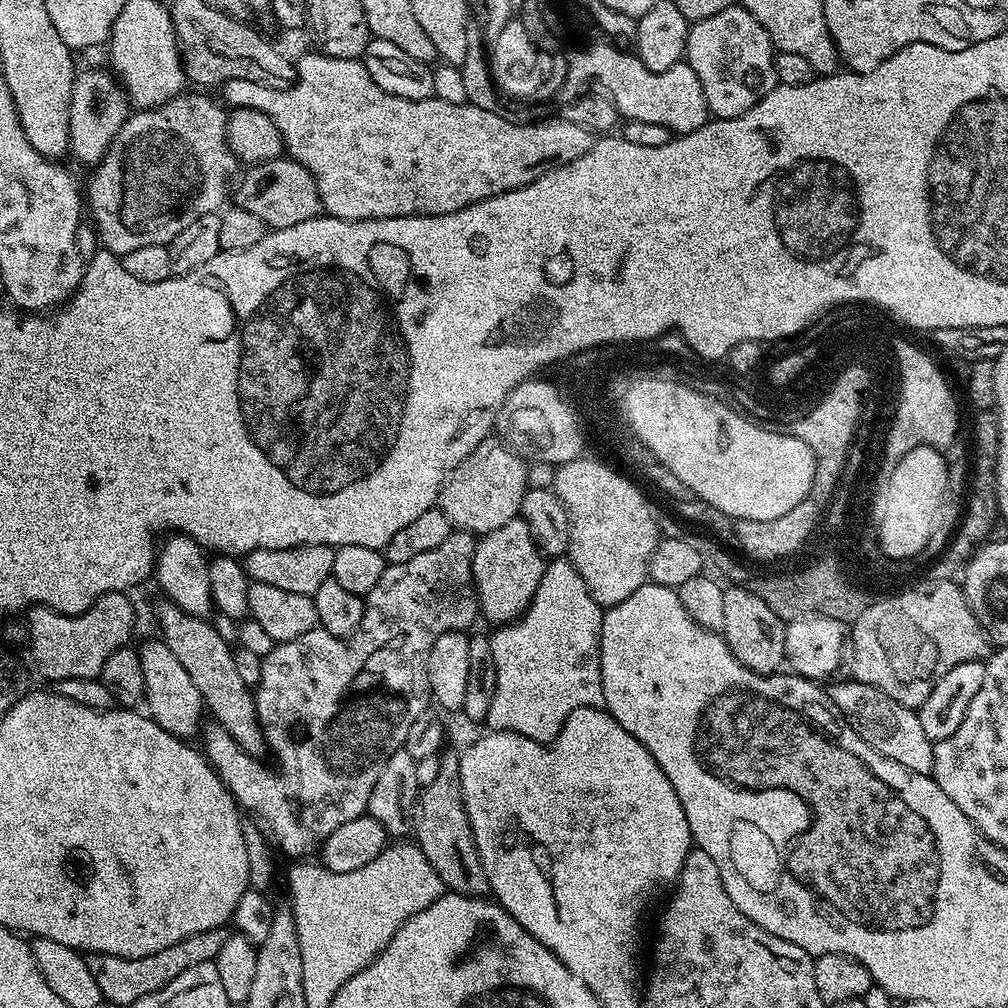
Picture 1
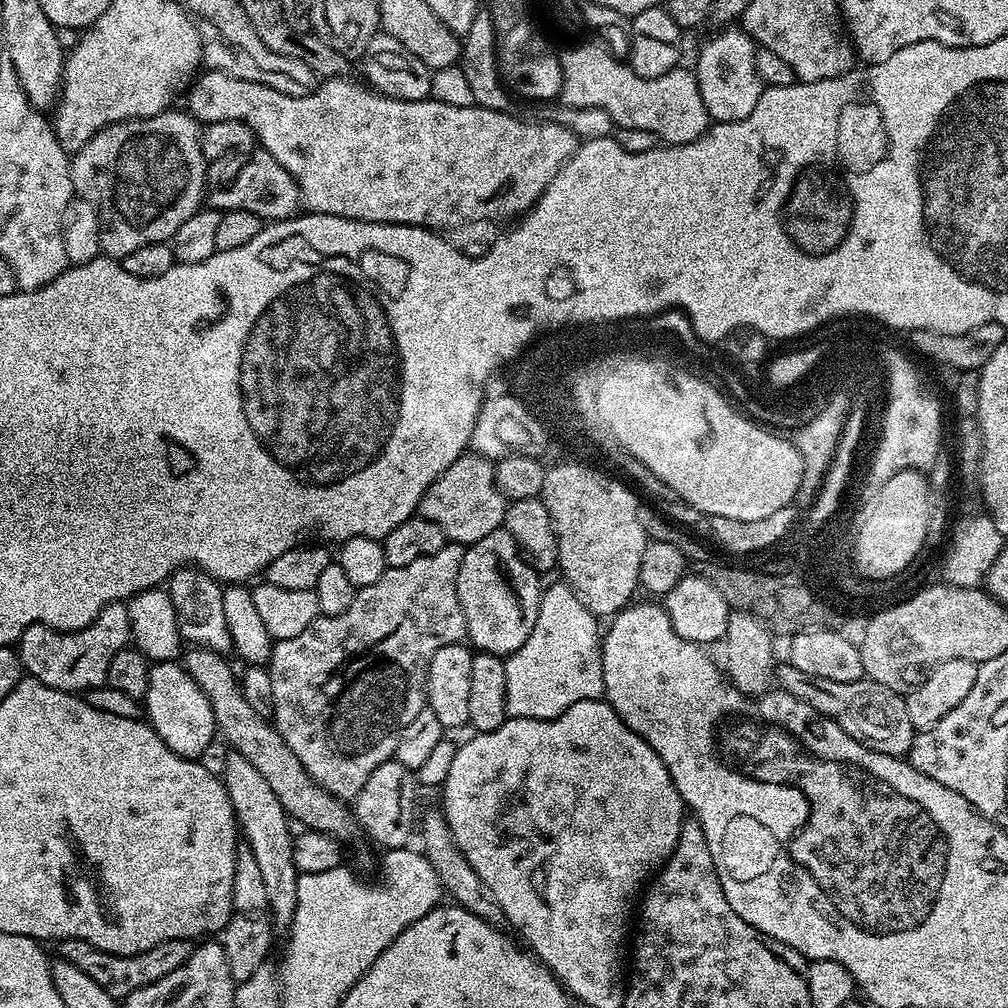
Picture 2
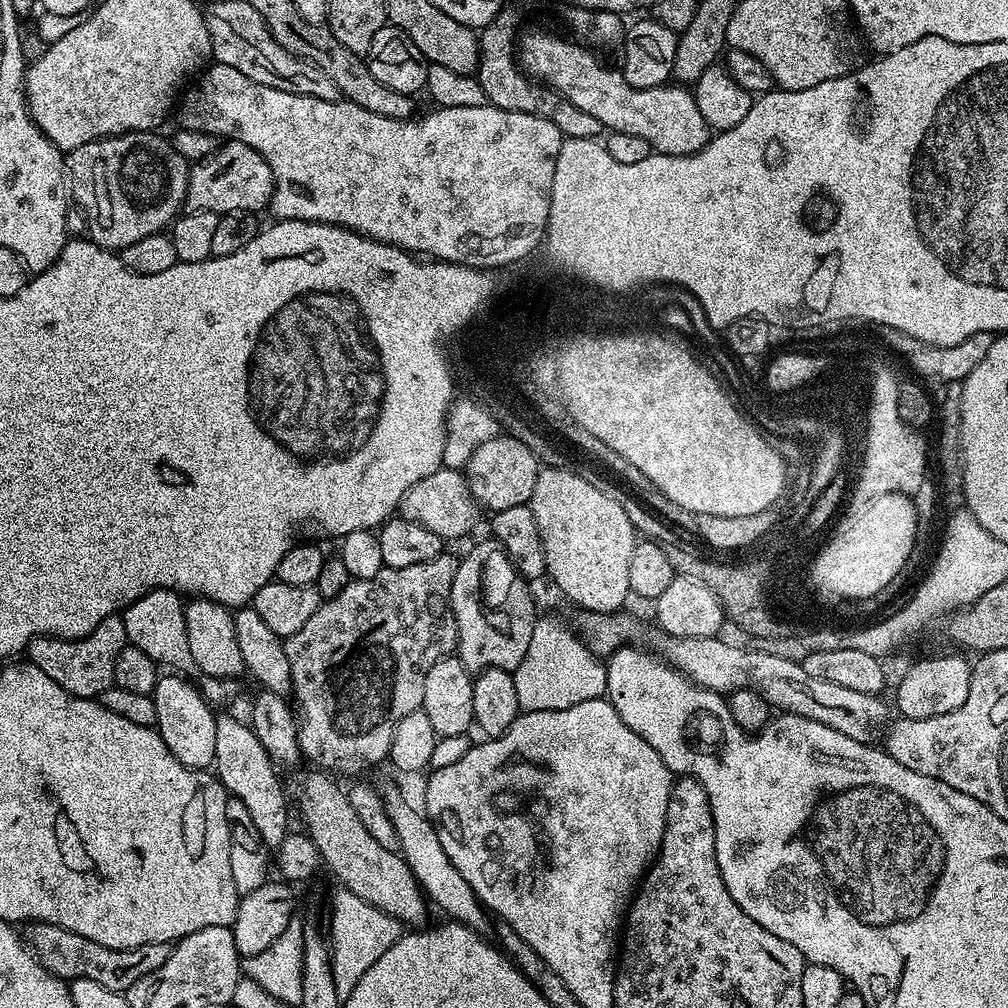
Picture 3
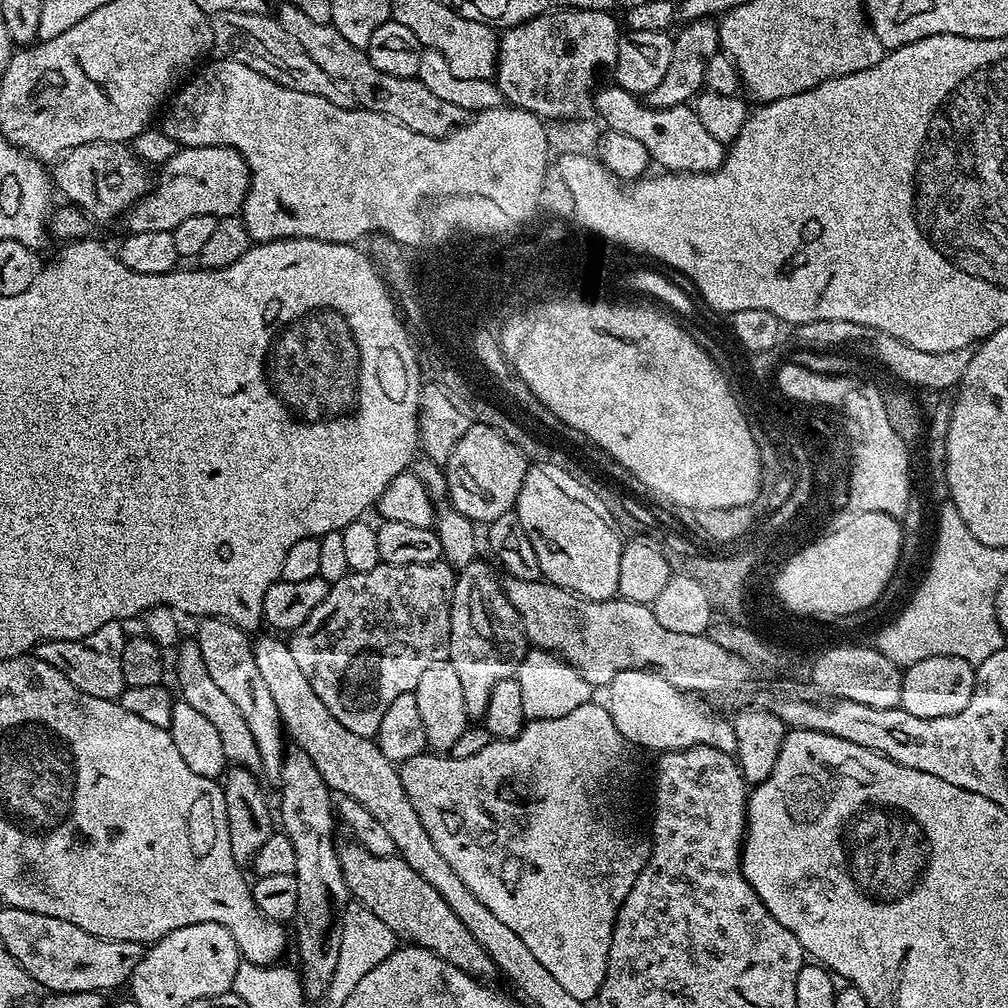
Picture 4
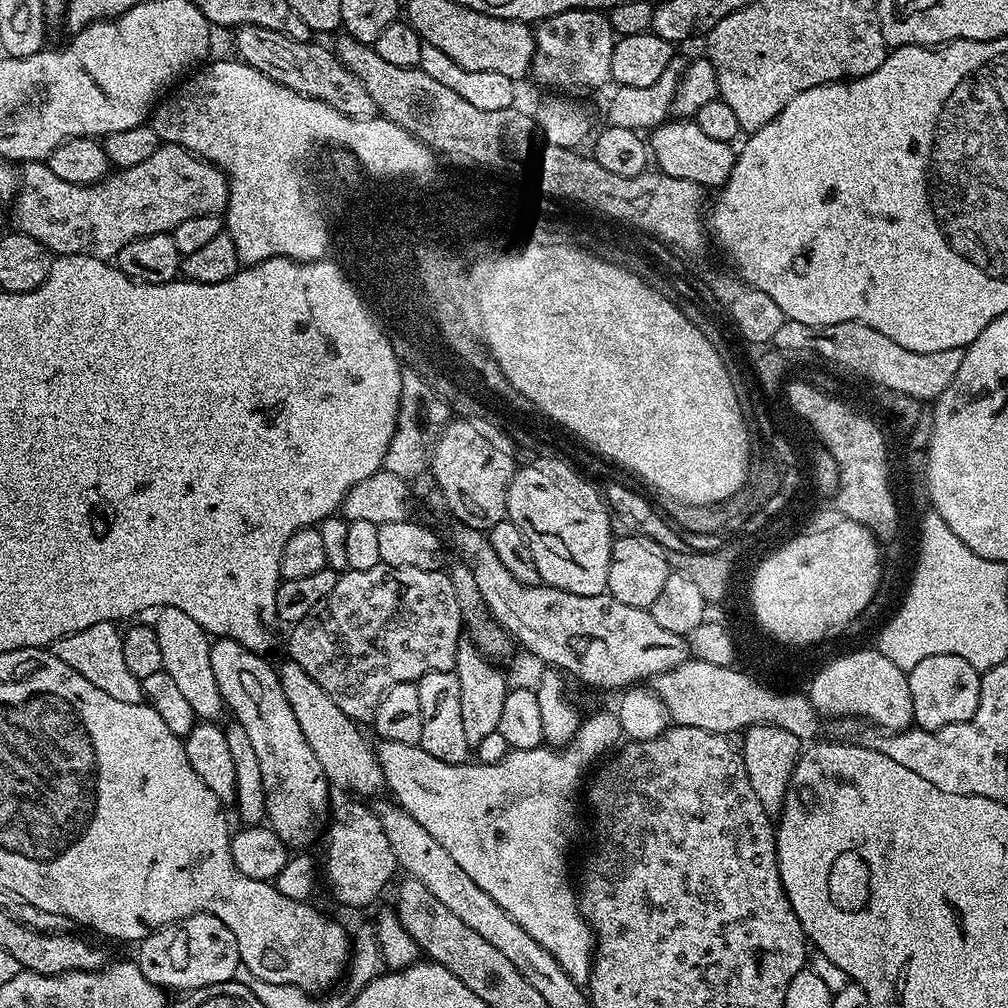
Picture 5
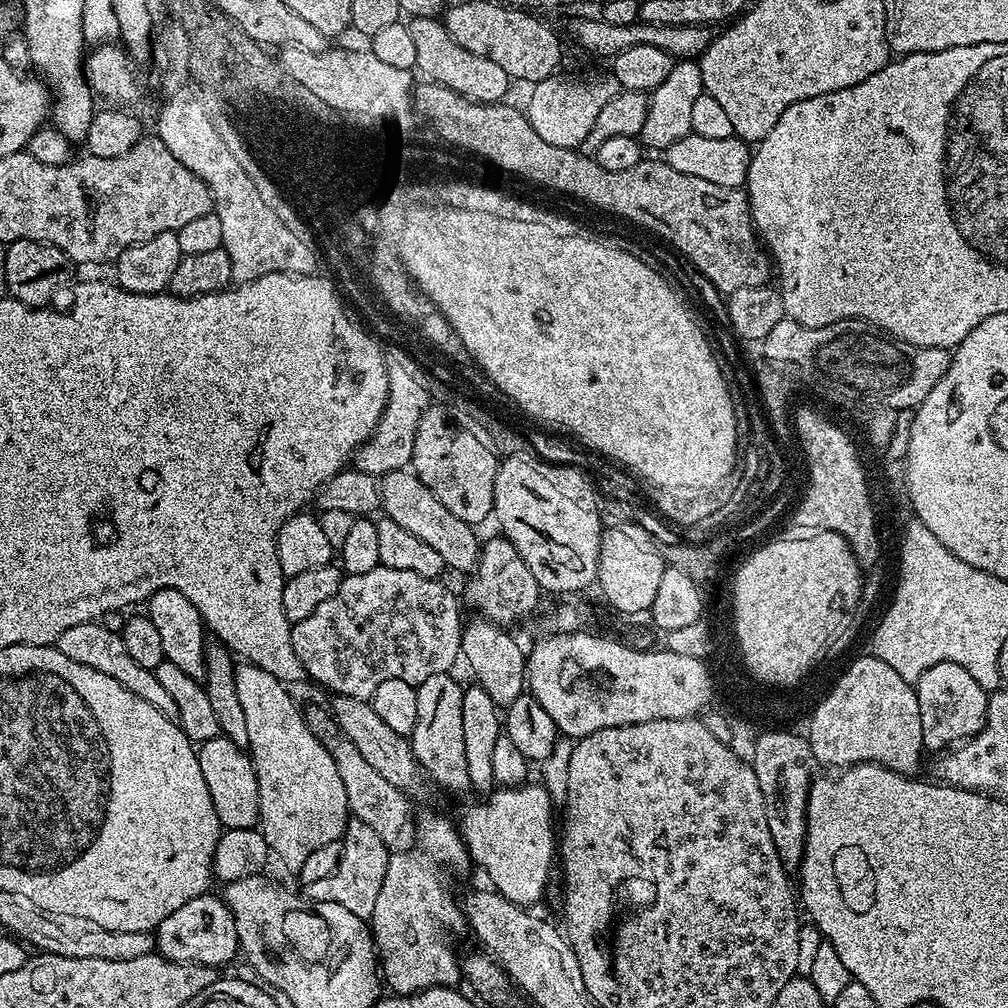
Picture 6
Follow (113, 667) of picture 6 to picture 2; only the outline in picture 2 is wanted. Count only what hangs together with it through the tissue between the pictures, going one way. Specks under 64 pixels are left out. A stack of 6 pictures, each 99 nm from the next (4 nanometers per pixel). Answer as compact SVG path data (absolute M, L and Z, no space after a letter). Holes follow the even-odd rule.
M117 602L106 606L90 626L77 632L59 632L45 624L31 624L18 641L20 667L31 679L54 690L83 694L92 688L103 688L108 682L110 661L118 650L129 647L132 630L128 605Z

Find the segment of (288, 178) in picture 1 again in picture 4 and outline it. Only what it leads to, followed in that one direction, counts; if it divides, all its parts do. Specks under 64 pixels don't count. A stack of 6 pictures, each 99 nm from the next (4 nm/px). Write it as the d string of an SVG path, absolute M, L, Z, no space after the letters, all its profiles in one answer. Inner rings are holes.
M184 146L173 152L172 156L162 165L159 165L158 175L154 180L154 187L148 195L143 196L133 208L126 213L126 226L128 232L145 232L146 230L162 230L170 232L194 214L210 214L217 218L237 215L243 209L244 199L250 186L250 170L238 154L238 150L226 146Z

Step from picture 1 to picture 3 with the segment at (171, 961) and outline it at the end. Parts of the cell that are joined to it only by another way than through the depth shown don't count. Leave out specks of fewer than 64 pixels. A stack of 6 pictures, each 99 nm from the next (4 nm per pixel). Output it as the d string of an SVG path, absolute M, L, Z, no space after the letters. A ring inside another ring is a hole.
M29 923L22 932L23 939L36 956L38 963L58 979L71 982L78 978L86 978L90 982L98 982L98 986L106 986L106 990L127 993L138 978L144 978L162 962L166 962L170 951L166 944L147 944L134 946L130 950L114 950L110 946L98 946L98 942L90 942L90 938L82 938L82 934L74 934L57 924Z

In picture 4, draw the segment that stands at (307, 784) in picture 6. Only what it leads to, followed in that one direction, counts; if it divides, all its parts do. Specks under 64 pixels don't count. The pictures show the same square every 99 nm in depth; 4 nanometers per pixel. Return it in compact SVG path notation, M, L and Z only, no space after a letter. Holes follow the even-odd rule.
M209 616L199 621L200 629L194 633L198 650L202 650L202 659L206 662L206 670L210 678L234 701L234 706L242 710L242 718L246 718L246 726L250 726L250 734L254 734L254 742L258 742L260 768L272 778L279 777L280 768L284 764L286 751L286 733L280 722L278 706L274 706L274 698L266 687L266 681L254 662L254 650L249 633L231 624L229 620L219 620Z

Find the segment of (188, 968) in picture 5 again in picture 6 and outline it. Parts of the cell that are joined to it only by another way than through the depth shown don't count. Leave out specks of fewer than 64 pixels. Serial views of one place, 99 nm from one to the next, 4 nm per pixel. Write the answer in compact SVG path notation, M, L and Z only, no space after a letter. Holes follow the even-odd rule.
M205 894L190 898L174 914L170 914L154 930L155 951L159 955L179 964L204 964L208 968L219 969L220 964L228 964L238 956L240 939L234 922L234 914L228 903L219 895Z

